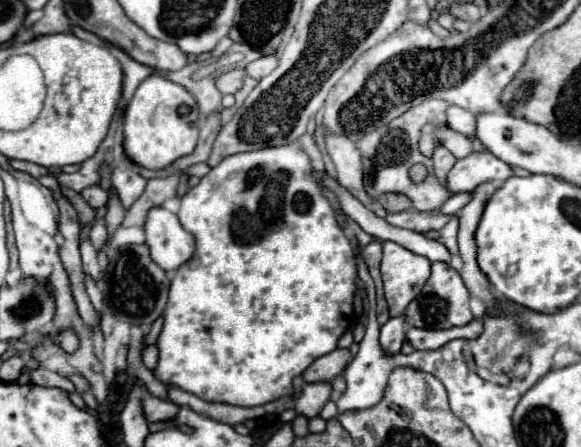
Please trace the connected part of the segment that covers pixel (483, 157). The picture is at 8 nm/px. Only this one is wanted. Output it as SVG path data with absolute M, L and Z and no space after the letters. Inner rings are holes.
M490 151L470 153L464 159L458 159L450 169L444 187L456 193L472 193L484 181L506 181L512 177L510 165L502 163L498 157L490 155Z

